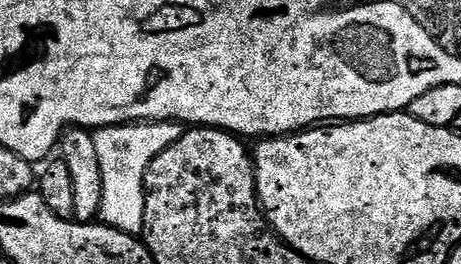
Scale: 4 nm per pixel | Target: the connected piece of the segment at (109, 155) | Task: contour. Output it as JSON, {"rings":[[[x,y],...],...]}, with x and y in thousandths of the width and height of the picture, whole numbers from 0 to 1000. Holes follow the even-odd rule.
{"rings":[[[375,458],[284,466],[239,473],[204,504],[208,587],[217,587],[217,663],[226,663],[226,754],[221,758],[219,848],[239,852],[262,883],[306,886],[312,860],[312,769],[317,765],[317,652],[338,602],[382,527],[395,519],[397,492]],[[334,489],[351,519],[334,508]]]}

